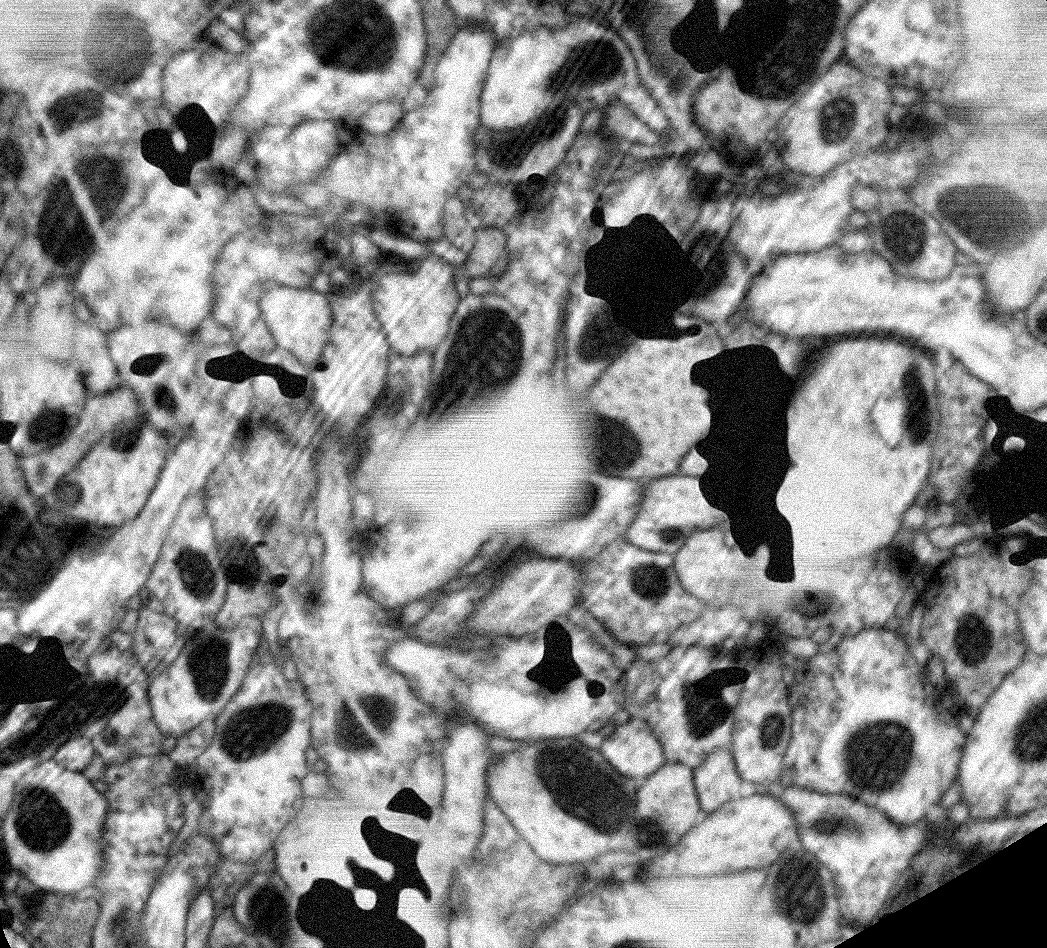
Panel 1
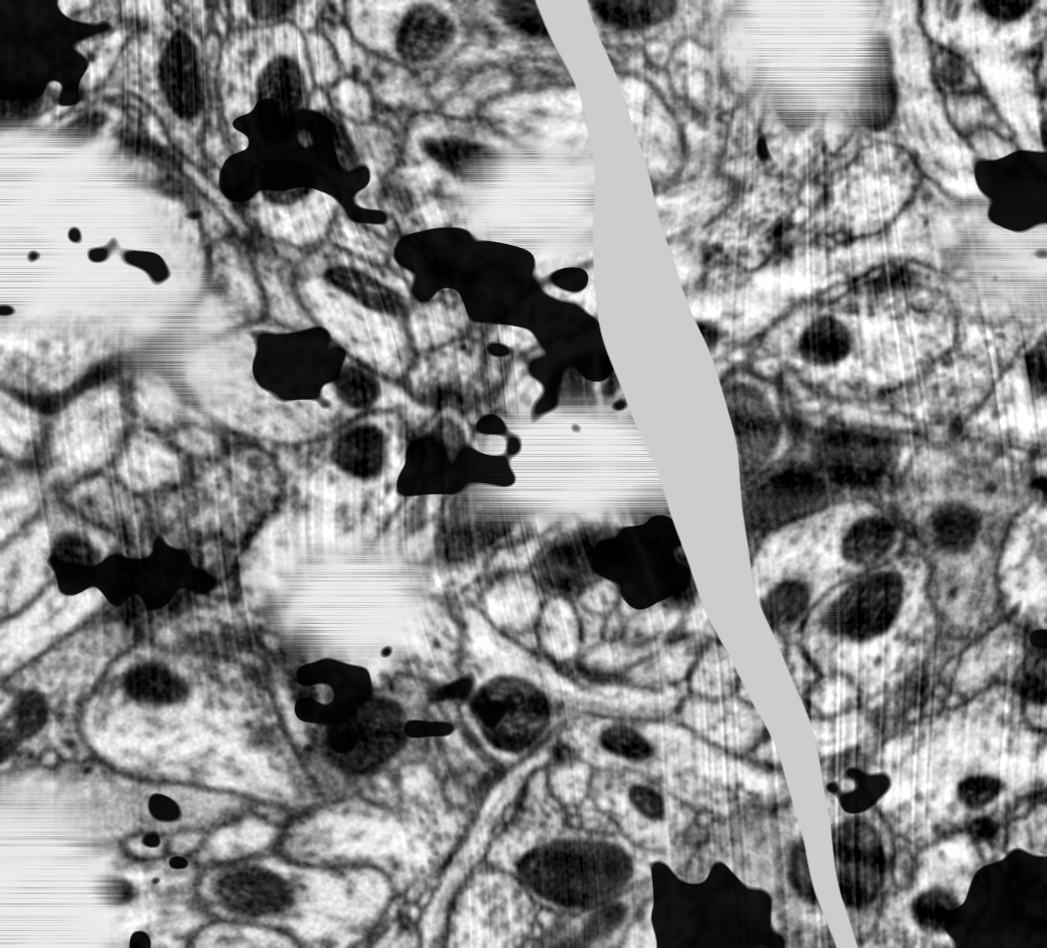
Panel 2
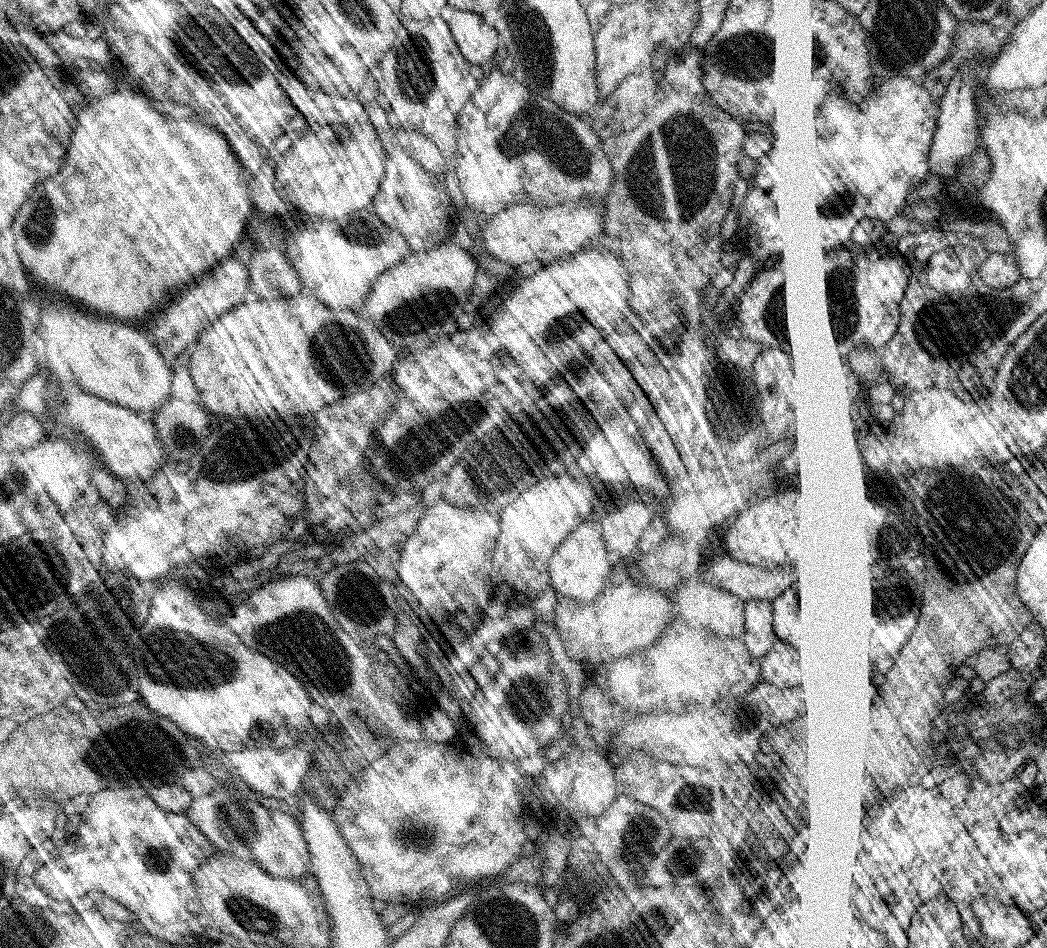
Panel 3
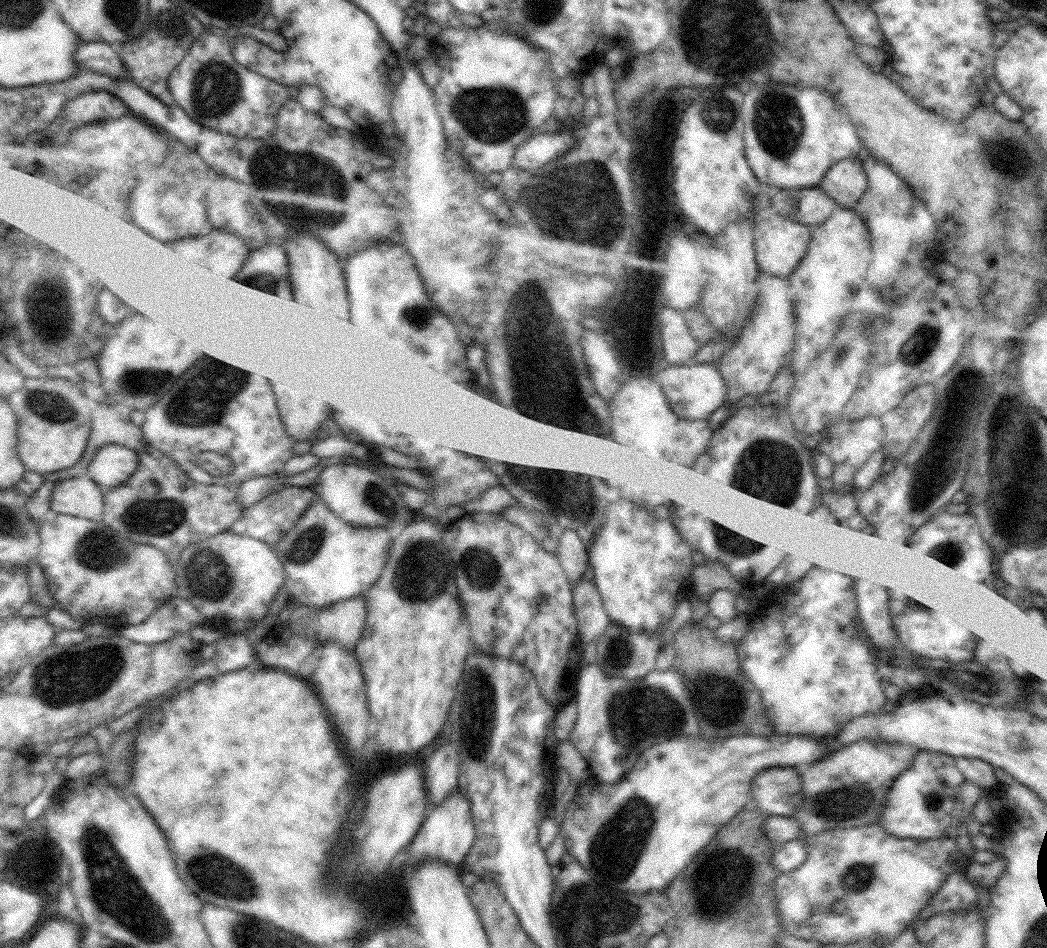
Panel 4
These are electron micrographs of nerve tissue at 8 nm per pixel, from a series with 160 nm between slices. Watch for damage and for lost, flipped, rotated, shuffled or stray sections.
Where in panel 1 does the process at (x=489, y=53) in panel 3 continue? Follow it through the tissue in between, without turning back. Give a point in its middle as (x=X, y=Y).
(x=631, y=747)

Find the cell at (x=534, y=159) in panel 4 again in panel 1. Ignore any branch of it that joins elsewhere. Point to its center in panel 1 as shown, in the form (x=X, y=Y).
(x=186, y=582)

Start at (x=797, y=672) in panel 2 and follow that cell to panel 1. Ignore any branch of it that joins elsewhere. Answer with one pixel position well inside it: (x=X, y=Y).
(x=91, y=361)

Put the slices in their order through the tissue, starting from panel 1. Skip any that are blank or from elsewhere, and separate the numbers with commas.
1, 3, 4, 2

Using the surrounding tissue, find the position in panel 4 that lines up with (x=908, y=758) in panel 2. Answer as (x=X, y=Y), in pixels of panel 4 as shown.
(x=924, y=84)

